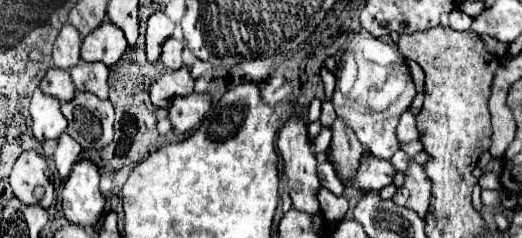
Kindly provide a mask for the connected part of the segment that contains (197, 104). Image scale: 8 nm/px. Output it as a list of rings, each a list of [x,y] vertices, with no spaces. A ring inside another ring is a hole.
[[[186,95],[186,97],[178,97],[174,99],[172,107],[168,109],[168,119],[172,123],[172,129],[178,137],[184,137],[186,133],[190,133],[200,121],[202,117],[208,113],[210,109],[210,97],[208,95]]]

